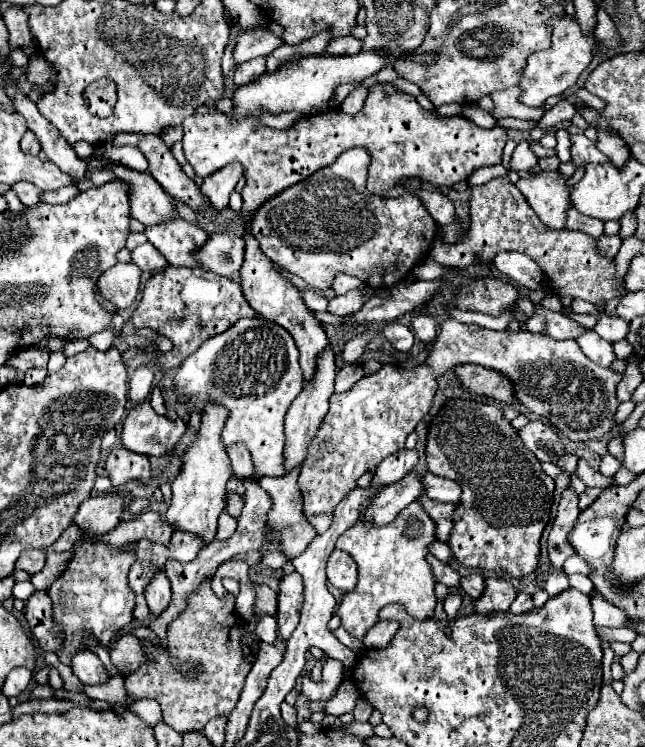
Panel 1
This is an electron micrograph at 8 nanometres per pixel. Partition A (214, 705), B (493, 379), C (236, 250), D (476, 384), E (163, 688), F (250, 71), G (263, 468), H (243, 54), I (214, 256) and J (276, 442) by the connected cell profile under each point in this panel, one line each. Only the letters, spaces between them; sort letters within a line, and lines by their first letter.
A E
B D
C I
F
G J
H

